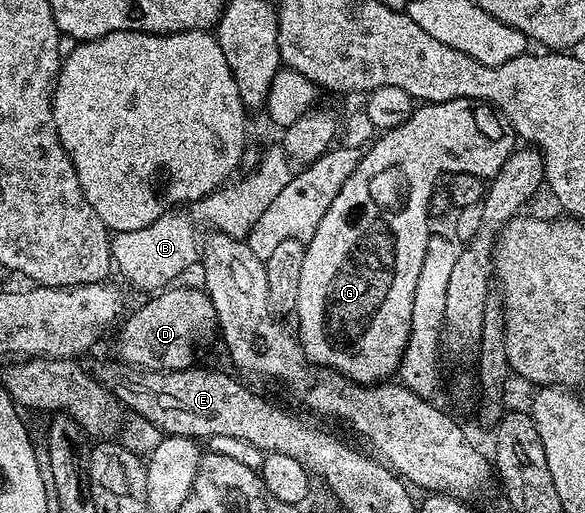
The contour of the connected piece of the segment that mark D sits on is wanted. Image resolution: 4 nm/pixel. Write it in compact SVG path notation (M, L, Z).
M170 286L146 301L125 317L126 325L118 336L117 359L148 372L181 372L195 363L194 347L215 338L219 331L216 310L209 294L201 287Z

